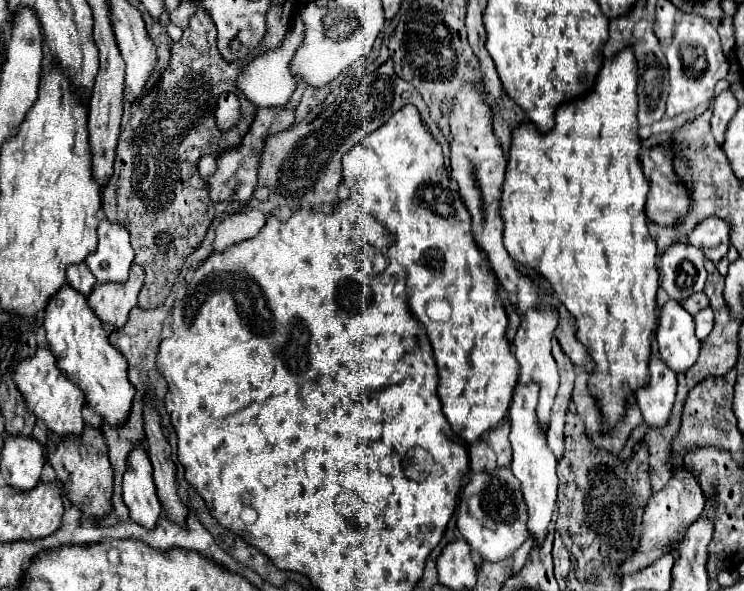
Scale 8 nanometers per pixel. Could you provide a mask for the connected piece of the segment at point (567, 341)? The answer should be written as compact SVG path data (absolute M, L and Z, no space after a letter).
M552 303L552 307L558 311L558 317L560 317L560 327L558 327L558 333L556 333L556 339L562 347L562 351L570 357L570 361L574 365L586 365L590 363L590 357L586 353L586 347L576 339L576 333L574 333L574 319L572 315L566 311L564 305L558 305Z

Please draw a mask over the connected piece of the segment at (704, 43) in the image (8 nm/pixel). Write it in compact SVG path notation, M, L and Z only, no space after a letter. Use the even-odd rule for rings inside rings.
M684 13L676 23L674 37L666 47L668 73L670 73L670 93L666 115L674 117L686 111L694 111L700 105L706 105L714 97L714 87L728 73L728 61L720 47L720 37L716 25L700 17L698 13Z

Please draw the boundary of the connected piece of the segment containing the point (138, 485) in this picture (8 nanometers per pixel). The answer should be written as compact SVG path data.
M136 447L128 457L128 469L124 473L124 503L130 509L130 519L142 527L154 529L160 515L162 505L156 495L156 487L152 481L152 463L144 447Z

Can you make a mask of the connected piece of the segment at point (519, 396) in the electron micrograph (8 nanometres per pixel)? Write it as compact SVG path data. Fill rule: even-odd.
M530 383L530 385L518 385L514 389L514 401L510 407L510 421L512 421L512 431L510 431L510 443L512 443L512 473L522 485L524 501L528 505L528 531L530 535L536 537L538 543L544 541L552 513L554 513L554 503L556 503L556 489L558 489L558 477L556 477L556 459L554 453L548 447L546 441L546 431L548 425L540 425L536 421L536 405L538 405L538 391L540 385Z

